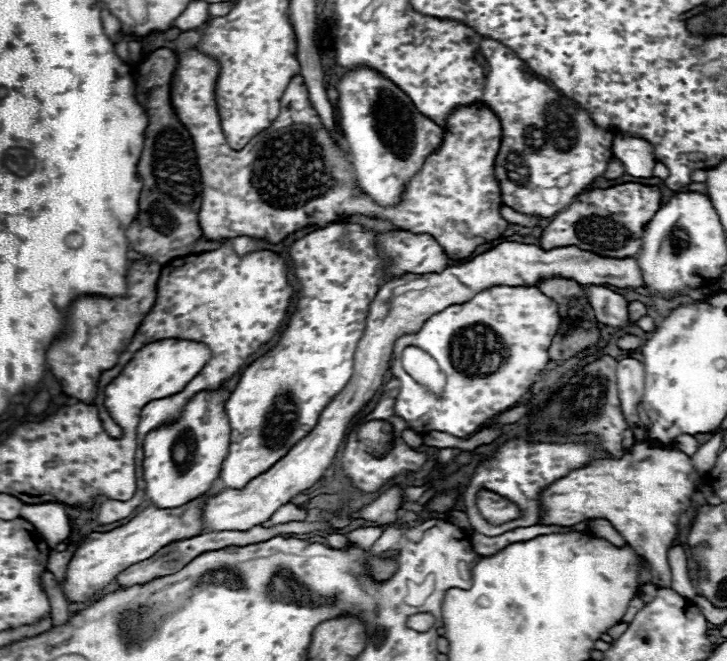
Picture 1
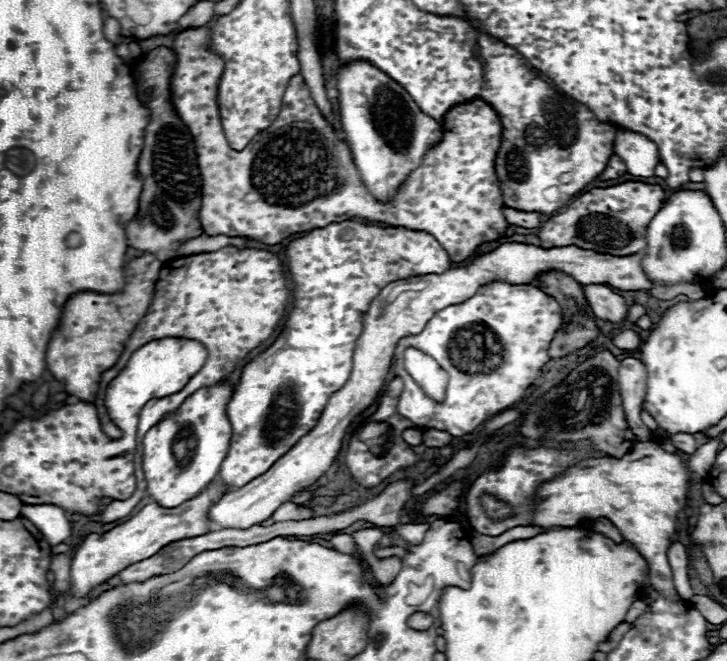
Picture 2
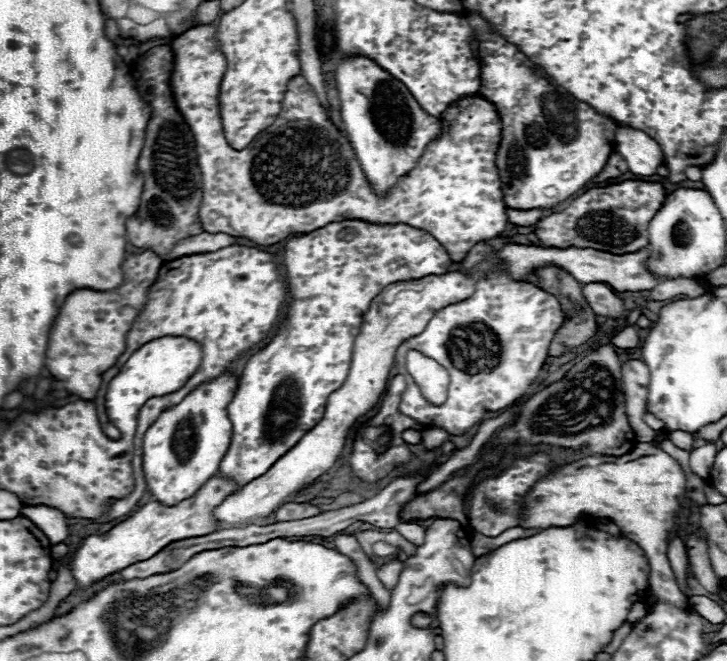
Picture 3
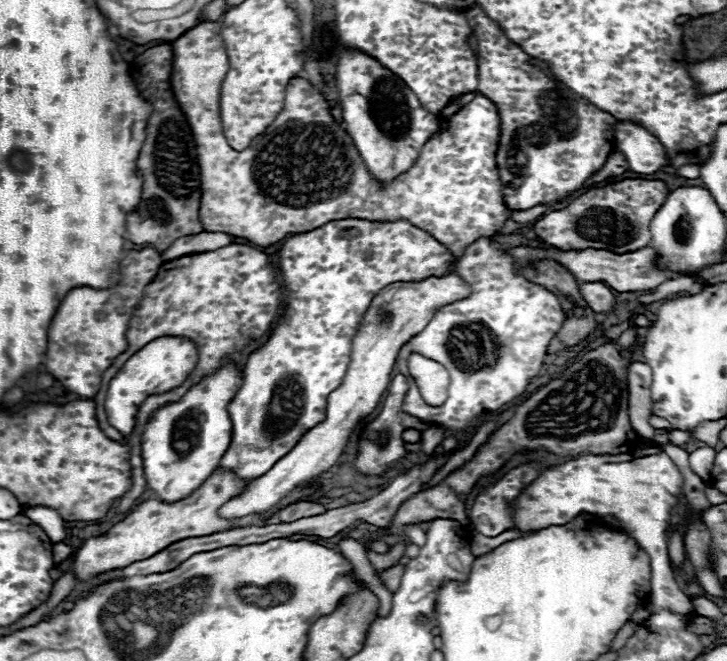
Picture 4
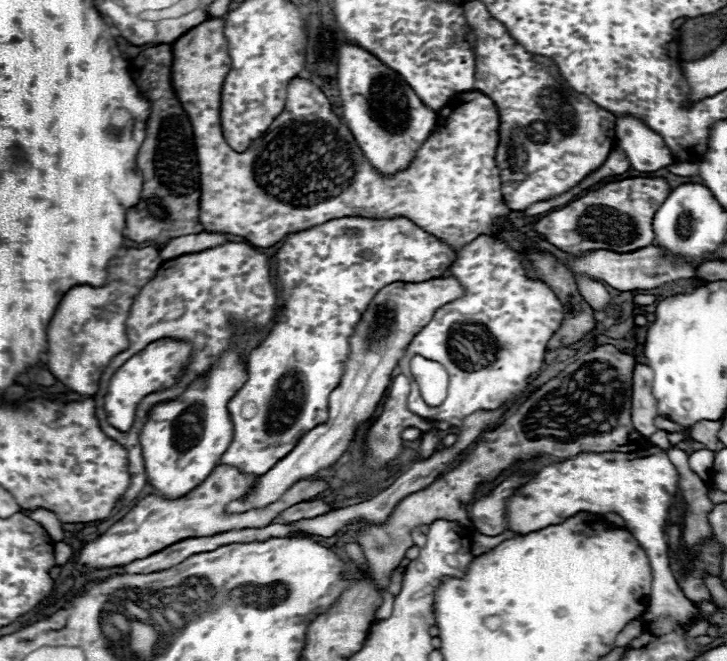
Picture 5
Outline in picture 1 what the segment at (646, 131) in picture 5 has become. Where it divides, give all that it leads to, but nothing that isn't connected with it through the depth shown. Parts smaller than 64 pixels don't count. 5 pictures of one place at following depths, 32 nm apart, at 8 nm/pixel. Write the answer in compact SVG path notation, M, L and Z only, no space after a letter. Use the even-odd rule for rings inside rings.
M618 134L612 144L612 154L614 154L614 158L618 158L624 164L626 174L630 174L634 178L652 176L652 168L654 168L656 160L652 154L652 146L646 140L628 138L628 136Z

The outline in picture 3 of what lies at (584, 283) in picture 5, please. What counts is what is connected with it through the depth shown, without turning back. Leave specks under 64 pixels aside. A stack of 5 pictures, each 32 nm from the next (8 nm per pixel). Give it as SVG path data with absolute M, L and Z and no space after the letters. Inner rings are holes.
M584 284L582 294L596 316L618 320L624 312L624 302L606 284Z

